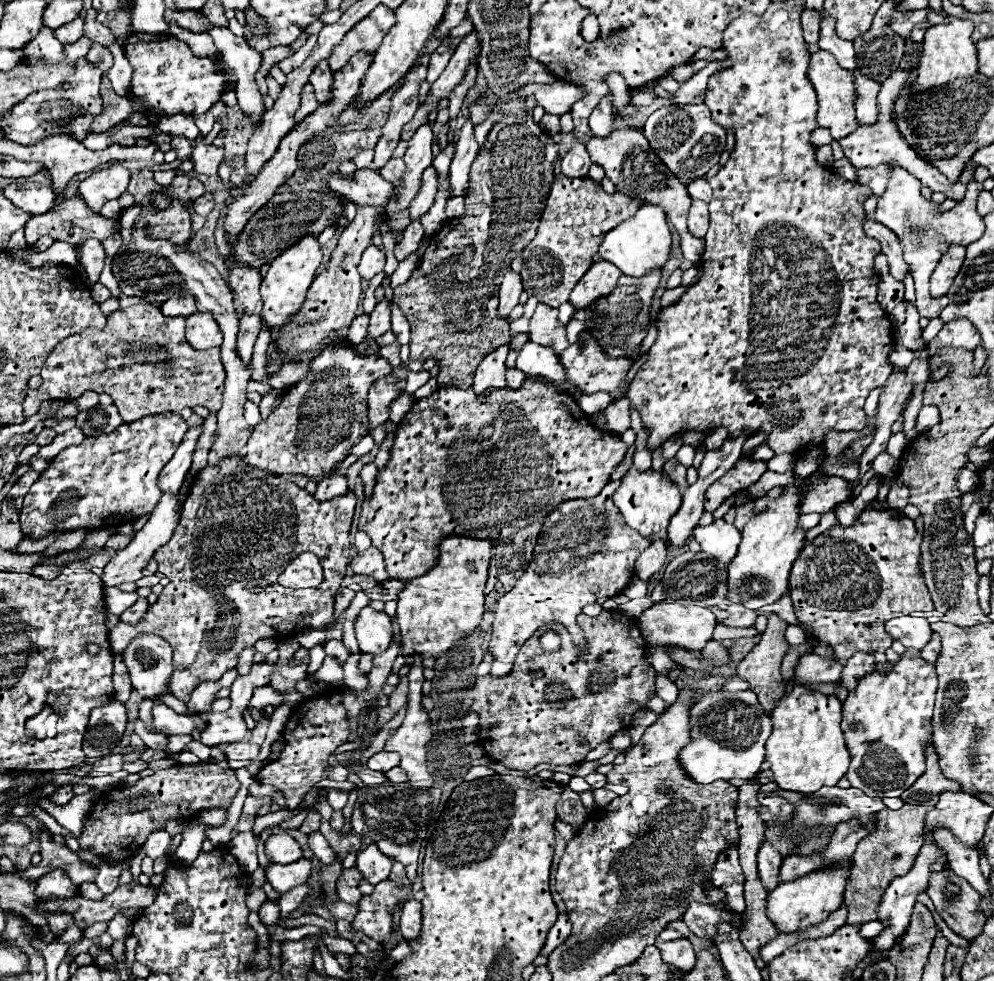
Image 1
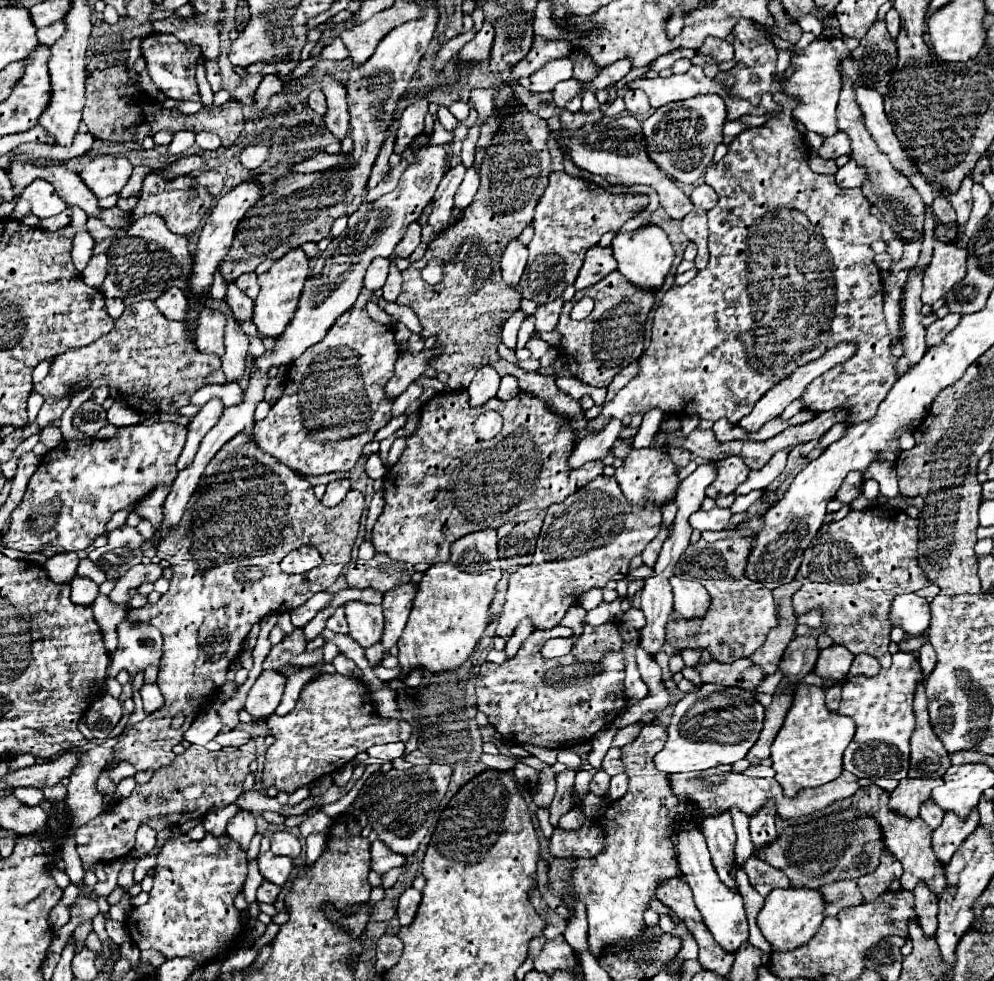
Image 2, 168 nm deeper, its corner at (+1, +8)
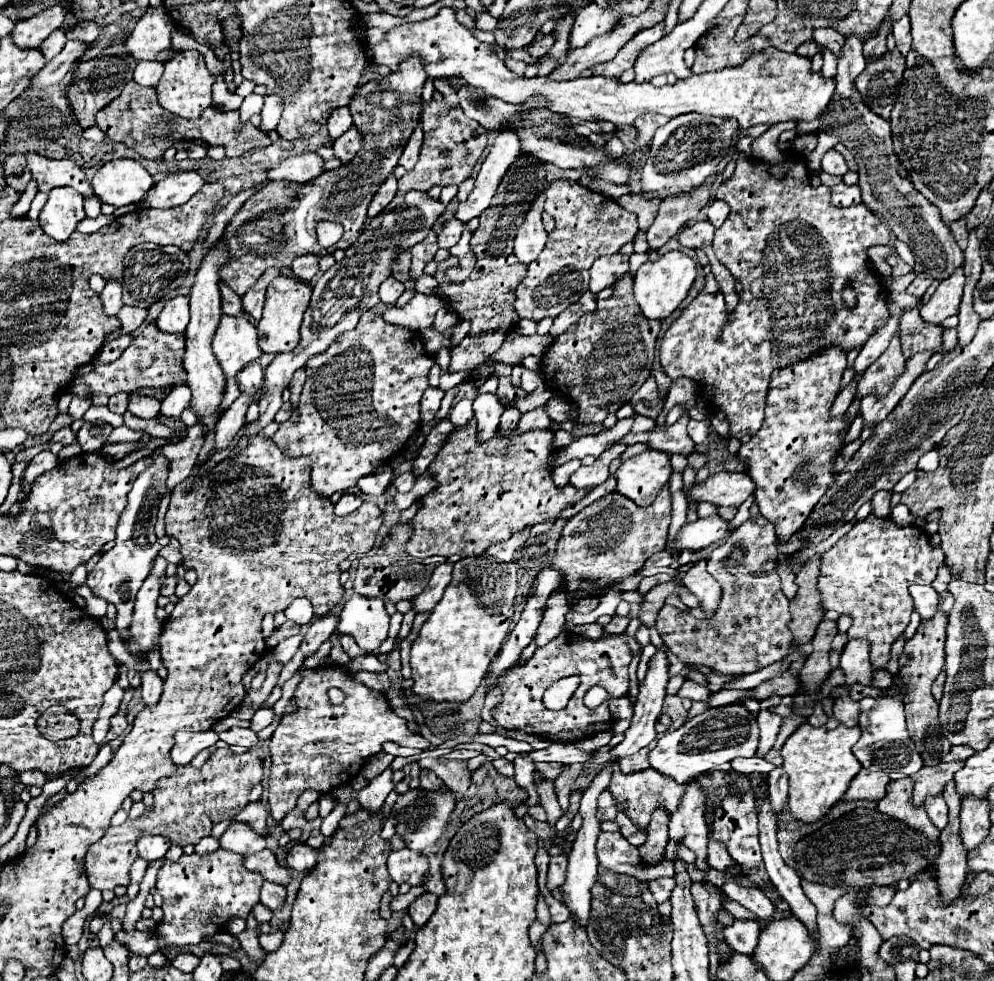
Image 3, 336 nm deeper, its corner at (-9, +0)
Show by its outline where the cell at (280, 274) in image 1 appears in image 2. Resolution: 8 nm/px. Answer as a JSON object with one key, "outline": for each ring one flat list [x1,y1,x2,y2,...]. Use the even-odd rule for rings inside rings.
{"outline":[[292,248,280,260,276,260,268,272,258,274,260,294,258,294,256,302,254,302,256,306,254,306,252,322,256,324,256,328,260,330,262,336,276,338,286,330,288,322,292,320,292,316,296,312,300,292,302,292,302,286,304,286,304,282,308,278,308,272,310,272,310,258,306,256,306,252,302,248]]}

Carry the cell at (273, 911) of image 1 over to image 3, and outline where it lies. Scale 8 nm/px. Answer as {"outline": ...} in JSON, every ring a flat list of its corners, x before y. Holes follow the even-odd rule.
{"outline":[[264,882,262,884,262,894,260,894,260,902,264,906,268,906,270,910,276,910,284,904,286,898,286,888,280,884,272,884,272,882]]}

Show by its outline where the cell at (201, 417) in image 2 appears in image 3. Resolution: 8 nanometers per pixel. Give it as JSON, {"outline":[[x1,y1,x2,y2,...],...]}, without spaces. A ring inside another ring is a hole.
{"outline":[[240,394,240,398,222,412,218,424,216,424,216,450,224,450,230,446,232,438,238,434,238,430,244,426,246,410,252,402,258,402,260,396,256,394]]}

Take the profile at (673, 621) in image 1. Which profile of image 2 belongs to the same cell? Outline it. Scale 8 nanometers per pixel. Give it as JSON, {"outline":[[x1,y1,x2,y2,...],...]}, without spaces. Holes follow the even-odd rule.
{"outline":[[672,576,670,584,676,600,674,610,678,614,682,614,684,618,702,618,702,614,706,614,706,610,710,608,710,596,700,580]]}

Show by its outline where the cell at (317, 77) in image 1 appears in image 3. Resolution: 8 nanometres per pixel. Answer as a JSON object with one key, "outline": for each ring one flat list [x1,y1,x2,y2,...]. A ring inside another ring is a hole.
{"outline":[[350,128,342,138,338,138,338,140,334,140,334,156,342,162,342,164,348,164,354,156,356,156,356,152,360,150,360,134,358,134,358,130,356,128]]}

